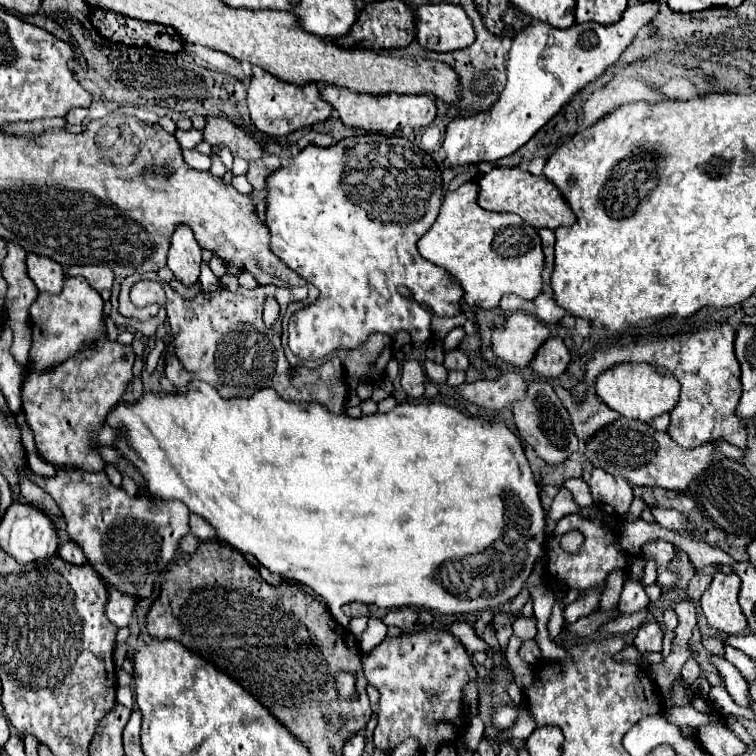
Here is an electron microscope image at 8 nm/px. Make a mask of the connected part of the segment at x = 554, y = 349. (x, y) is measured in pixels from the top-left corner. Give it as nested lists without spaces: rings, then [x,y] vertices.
[[[551,336],[545,340],[545,344],[535,352],[529,368],[545,378],[557,378],[565,372],[569,364],[569,350],[565,348],[563,340],[557,336]]]

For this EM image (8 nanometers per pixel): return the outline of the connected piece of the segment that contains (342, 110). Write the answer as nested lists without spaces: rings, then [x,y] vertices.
[[[325,86],[321,90],[323,100],[327,100],[339,114],[341,122],[351,128],[361,128],[365,132],[377,132],[377,134],[393,134],[401,130],[403,126],[429,126],[435,120],[435,100],[433,96],[427,94],[417,94],[417,96],[399,96],[399,94],[359,94],[351,92],[347,88],[337,88],[337,86]]]

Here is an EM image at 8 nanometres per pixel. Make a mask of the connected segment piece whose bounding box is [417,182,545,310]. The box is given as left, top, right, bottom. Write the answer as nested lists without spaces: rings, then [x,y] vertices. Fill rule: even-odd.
[[[465,182],[459,186],[455,192],[445,194],[443,198],[439,216],[431,230],[419,238],[417,250],[419,254],[429,260],[435,266],[441,266],[447,270],[449,276],[453,276],[461,290],[463,290],[463,300],[469,306],[479,306],[483,310],[493,310],[499,306],[499,300],[503,294],[517,294],[519,298],[533,300],[535,296],[541,294],[543,288],[543,250],[541,250],[541,238],[535,228],[525,224],[517,214],[497,214],[483,210],[477,204],[479,186],[475,182]]]

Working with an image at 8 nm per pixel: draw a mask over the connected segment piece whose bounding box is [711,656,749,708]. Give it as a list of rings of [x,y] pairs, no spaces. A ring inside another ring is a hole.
[[[711,656],[711,662],[719,668],[721,672],[721,678],[725,680],[725,688],[727,692],[731,694],[731,698],[735,700],[735,704],[747,708],[749,706],[749,690],[747,690],[747,680],[741,676],[741,672],[731,664],[727,662],[725,658],[719,658],[719,656]]]

